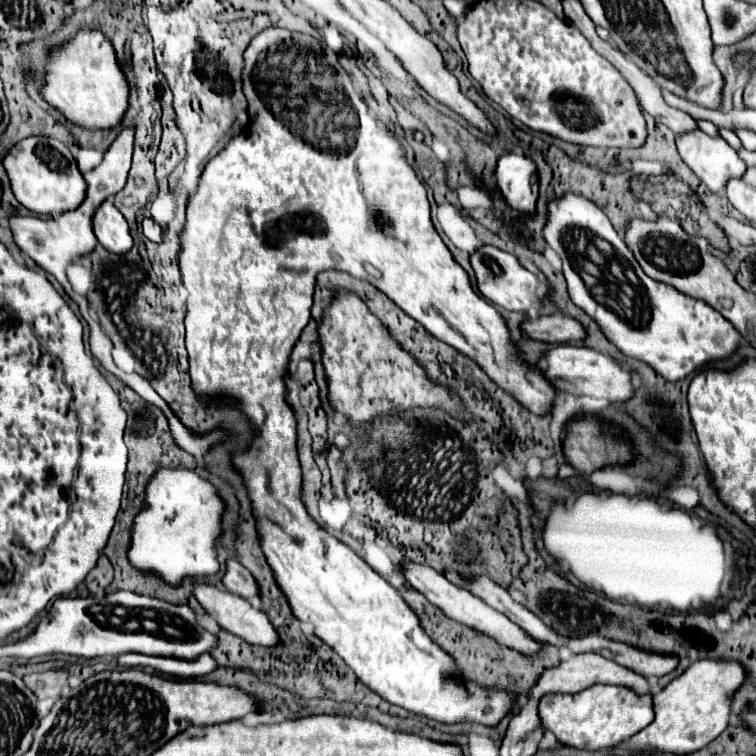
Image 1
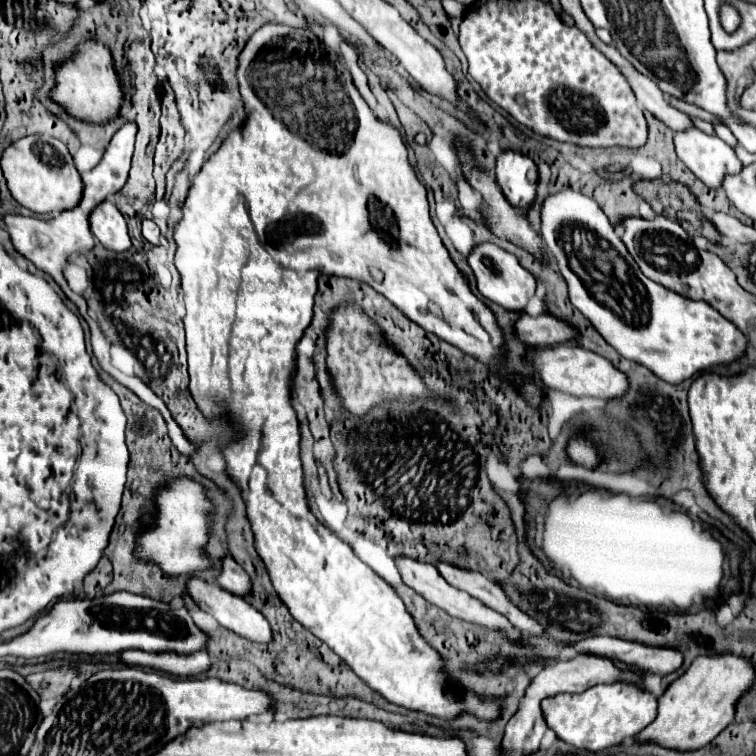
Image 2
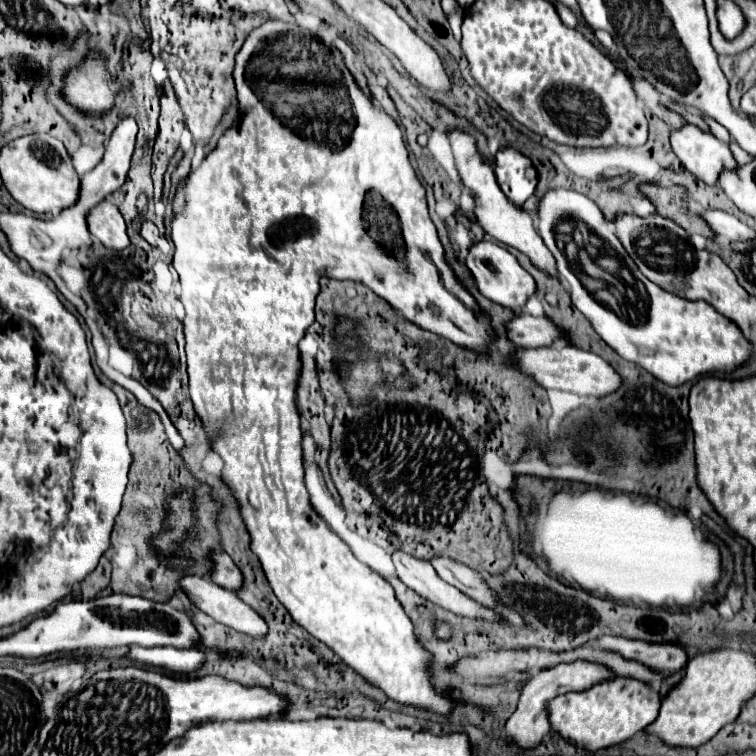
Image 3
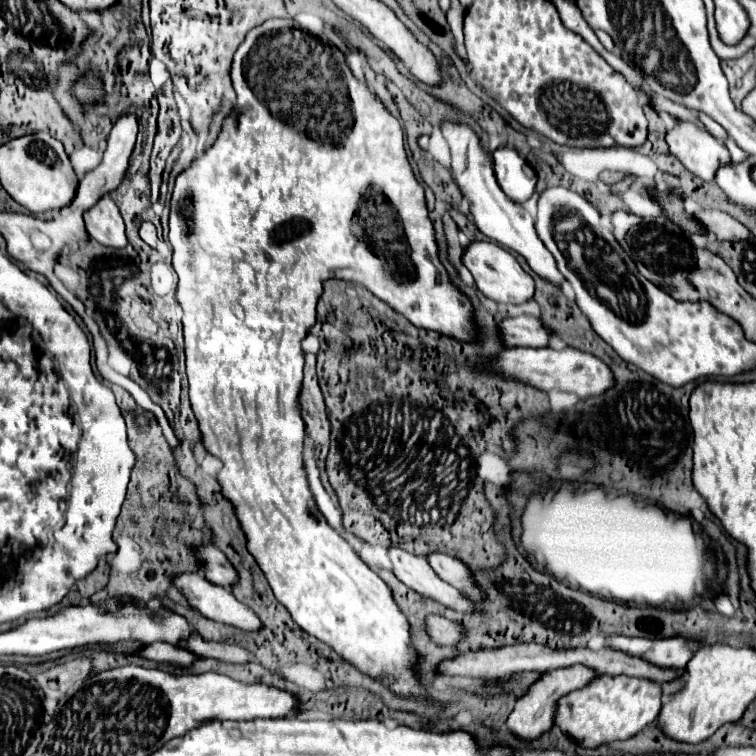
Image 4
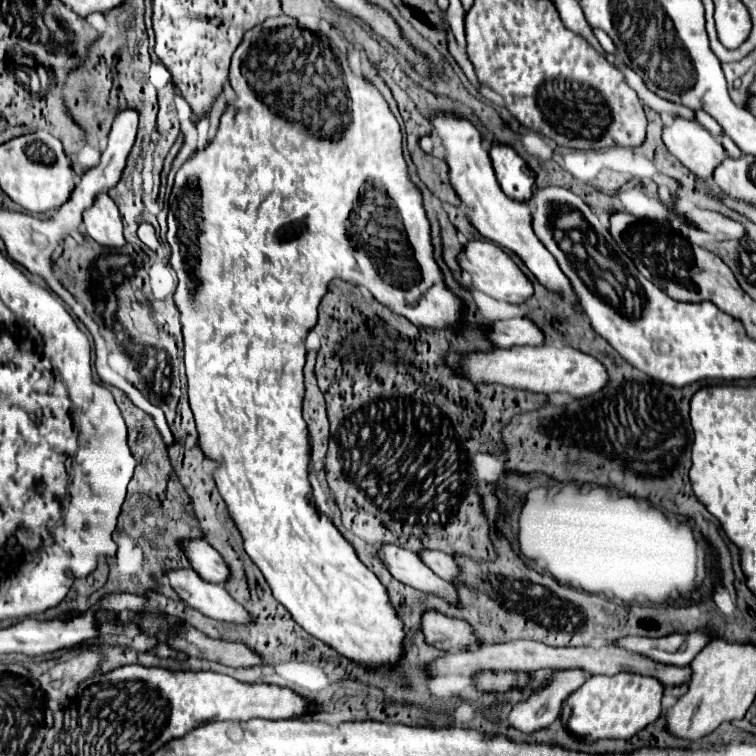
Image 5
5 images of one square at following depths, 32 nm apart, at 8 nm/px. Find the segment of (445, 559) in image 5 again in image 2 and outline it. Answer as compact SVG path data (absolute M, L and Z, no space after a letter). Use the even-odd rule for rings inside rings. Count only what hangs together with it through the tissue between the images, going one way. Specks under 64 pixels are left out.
M438 564L436 570L440 572L440 576L456 586L458 590L468 592L472 598L480 600L484 606L500 612L502 616L506 616L518 630L526 630L526 632L540 632L540 624L532 622L530 616L526 616L524 612L520 612L508 598L506 594L486 576L482 576L480 572L472 572L472 570L460 570L458 566L454 568L452 564Z

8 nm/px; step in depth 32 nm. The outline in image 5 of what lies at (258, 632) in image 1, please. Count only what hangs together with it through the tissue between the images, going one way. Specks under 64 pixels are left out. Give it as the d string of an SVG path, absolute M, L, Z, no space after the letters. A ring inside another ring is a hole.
M192 568L168 570L164 576L170 580L170 586L180 600L202 614L226 622L250 622L248 612L244 612L244 608L240 608L240 604L236 604L220 584L200 580Z

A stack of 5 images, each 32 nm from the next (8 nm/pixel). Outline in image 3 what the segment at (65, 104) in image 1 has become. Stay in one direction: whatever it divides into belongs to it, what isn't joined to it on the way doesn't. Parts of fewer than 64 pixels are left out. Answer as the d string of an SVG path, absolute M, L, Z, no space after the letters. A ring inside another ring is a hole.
M100 54L90 56L66 76L64 94L84 114L98 114L114 106L114 92L110 90L108 72L104 72Z

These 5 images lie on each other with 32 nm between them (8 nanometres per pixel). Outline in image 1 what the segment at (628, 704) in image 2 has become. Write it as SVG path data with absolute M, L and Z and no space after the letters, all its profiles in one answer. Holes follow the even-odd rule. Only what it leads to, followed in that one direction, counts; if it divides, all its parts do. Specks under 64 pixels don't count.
M594 684L578 694L558 692L556 696L544 696L540 700L540 718L544 720L544 728L556 734L558 742L594 752L614 748L646 728L654 720L654 702L652 694L640 696L626 686Z

